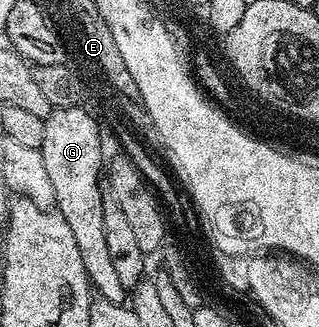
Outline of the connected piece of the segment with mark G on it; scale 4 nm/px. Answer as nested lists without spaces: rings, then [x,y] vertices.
[[[84,107],[76,108],[55,108],[47,119],[45,119],[45,129],[43,130],[43,146],[41,157],[43,166],[47,166],[47,174],[51,177],[51,186],[55,189],[55,198],[57,203],[55,211],[60,214],[71,226],[71,235],[79,245],[79,254],[83,258],[83,270],[87,270],[92,291],[98,297],[116,304],[125,304],[127,300],[127,290],[123,286],[122,280],[118,277],[115,266],[111,262],[109,251],[107,251],[107,238],[103,231],[103,210],[105,209],[106,197],[101,197],[101,188],[103,192],[103,160],[101,164],[101,130],[102,125],[98,117],[93,116]]]

